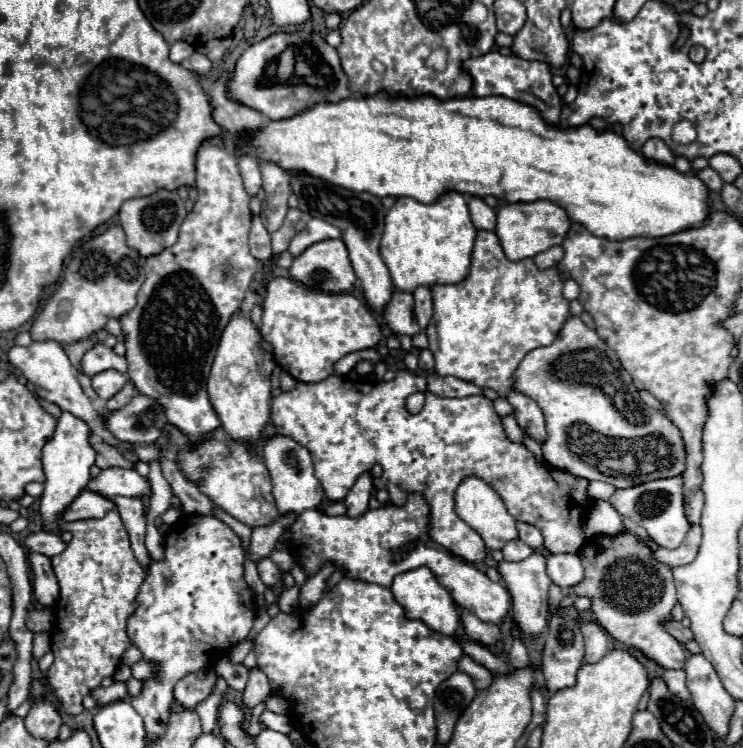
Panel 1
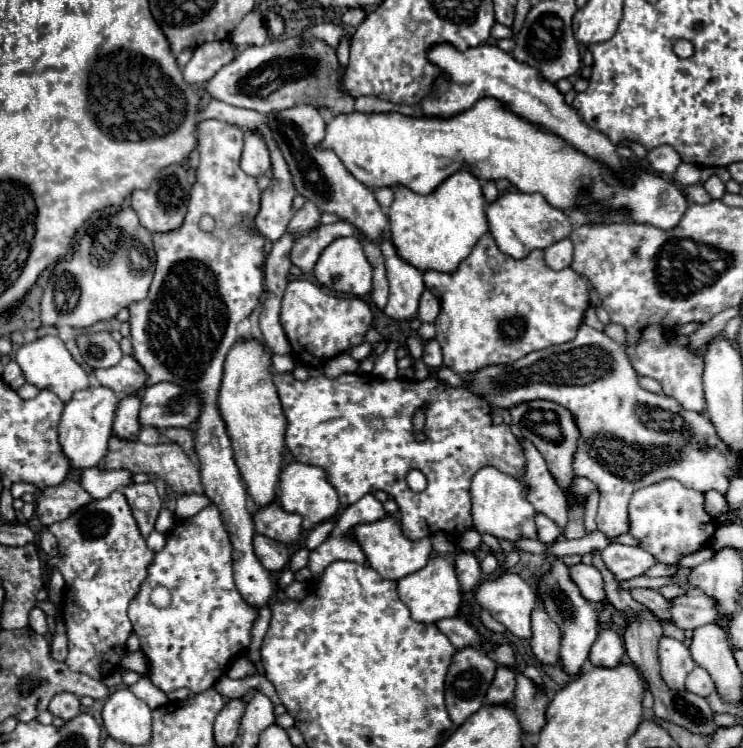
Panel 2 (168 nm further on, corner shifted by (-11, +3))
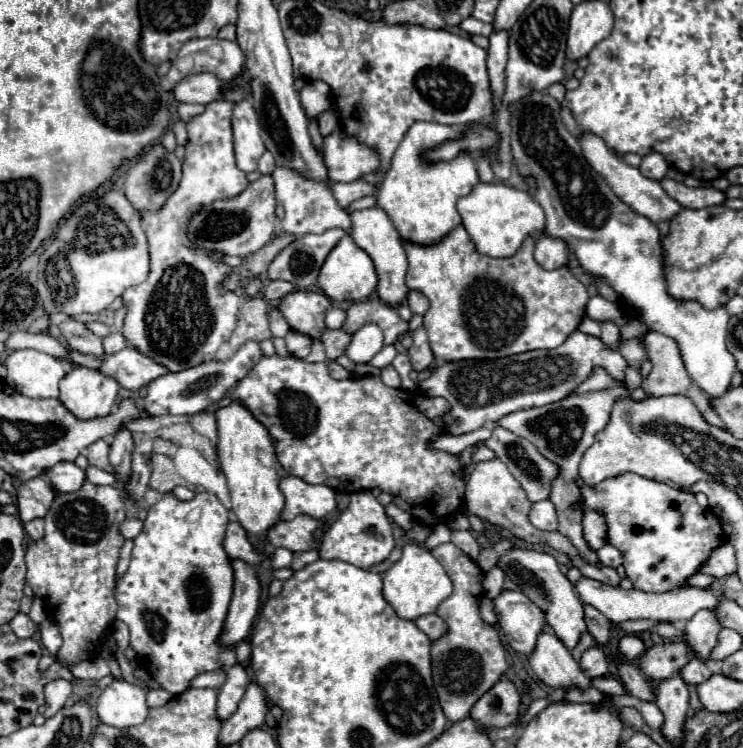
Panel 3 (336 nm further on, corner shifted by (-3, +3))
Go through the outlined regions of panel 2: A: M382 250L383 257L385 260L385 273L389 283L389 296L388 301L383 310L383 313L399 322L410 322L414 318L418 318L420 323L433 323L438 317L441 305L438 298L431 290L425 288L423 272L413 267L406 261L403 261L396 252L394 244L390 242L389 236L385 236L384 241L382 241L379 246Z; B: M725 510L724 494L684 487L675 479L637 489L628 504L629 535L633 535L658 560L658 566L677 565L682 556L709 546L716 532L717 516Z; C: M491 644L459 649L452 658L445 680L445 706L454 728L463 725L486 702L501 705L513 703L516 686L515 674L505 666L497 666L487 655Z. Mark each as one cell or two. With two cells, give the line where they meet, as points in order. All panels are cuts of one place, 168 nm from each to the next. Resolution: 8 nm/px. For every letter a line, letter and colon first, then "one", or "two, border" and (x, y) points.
A: two, border (425, 288), (419, 296), (417, 317)
B: two, border (703, 492), (703, 509), (715, 519)
C: two, border (497, 666), (485, 692), (487, 701)

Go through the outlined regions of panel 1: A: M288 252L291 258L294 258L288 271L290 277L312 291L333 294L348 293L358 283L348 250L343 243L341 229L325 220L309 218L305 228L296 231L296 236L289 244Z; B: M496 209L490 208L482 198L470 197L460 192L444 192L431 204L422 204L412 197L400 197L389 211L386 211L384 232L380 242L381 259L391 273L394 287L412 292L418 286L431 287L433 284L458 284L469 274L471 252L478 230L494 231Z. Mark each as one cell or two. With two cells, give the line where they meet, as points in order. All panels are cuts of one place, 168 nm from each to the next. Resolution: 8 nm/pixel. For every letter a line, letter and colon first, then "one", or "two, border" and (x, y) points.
A: two, border (341, 239), (327, 238), (316, 241), (294, 258)
B: two, border (467, 196), (469, 217), (478, 229)

